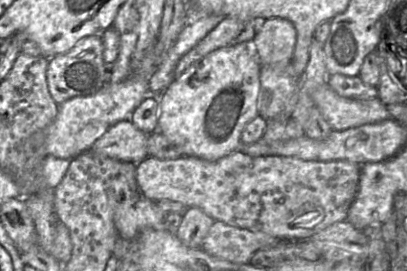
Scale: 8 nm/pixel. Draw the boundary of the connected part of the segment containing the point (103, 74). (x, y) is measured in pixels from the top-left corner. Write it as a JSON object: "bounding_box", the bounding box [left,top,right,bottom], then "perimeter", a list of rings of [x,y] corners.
{"bounding_box":[46,35,110,106],"perimeter":[[[91,35],[82,38],[68,52],[49,59],[46,79],[49,93],[60,106],[67,100],[95,94],[110,82],[110,74],[103,60],[102,37]]]}

